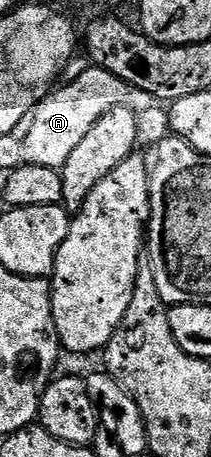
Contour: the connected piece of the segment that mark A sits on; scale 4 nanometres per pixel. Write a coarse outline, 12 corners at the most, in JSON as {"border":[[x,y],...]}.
{"border":[[95,65],[34,107],[26,164],[61,171],[104,112],[152,95]]}

